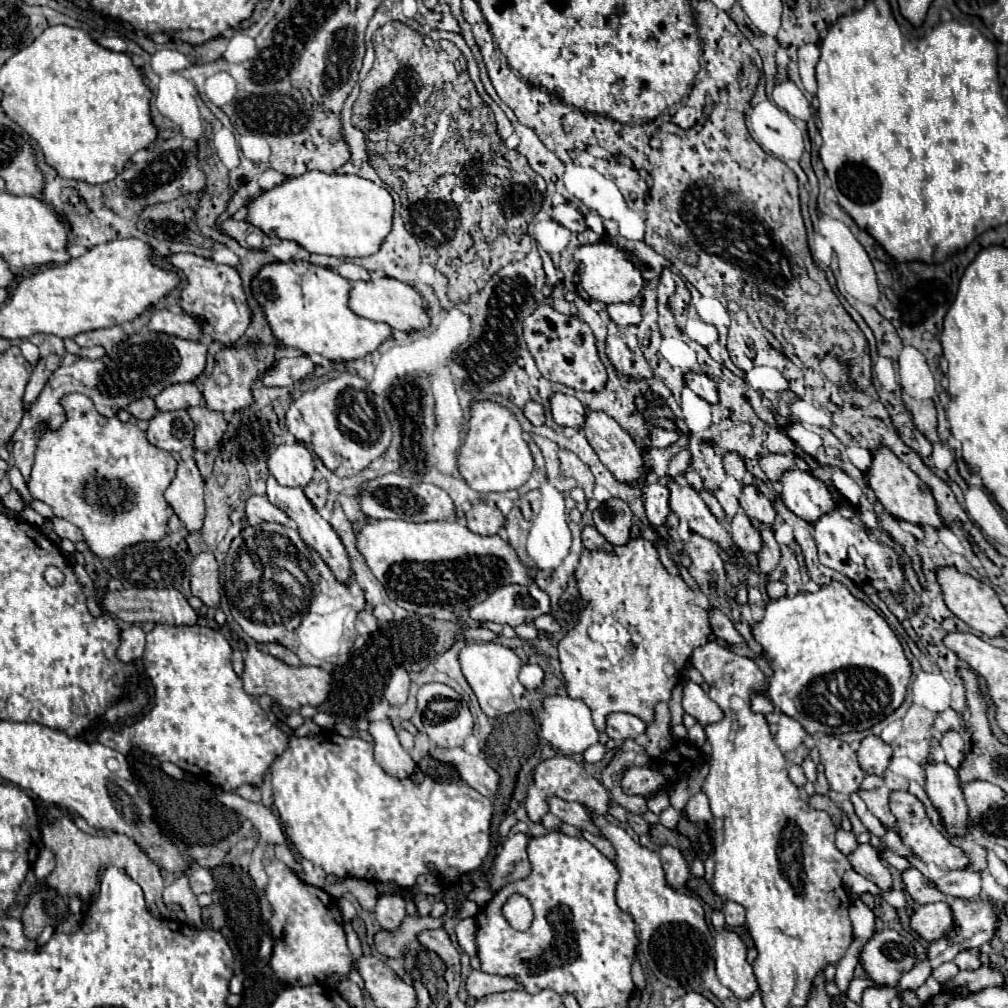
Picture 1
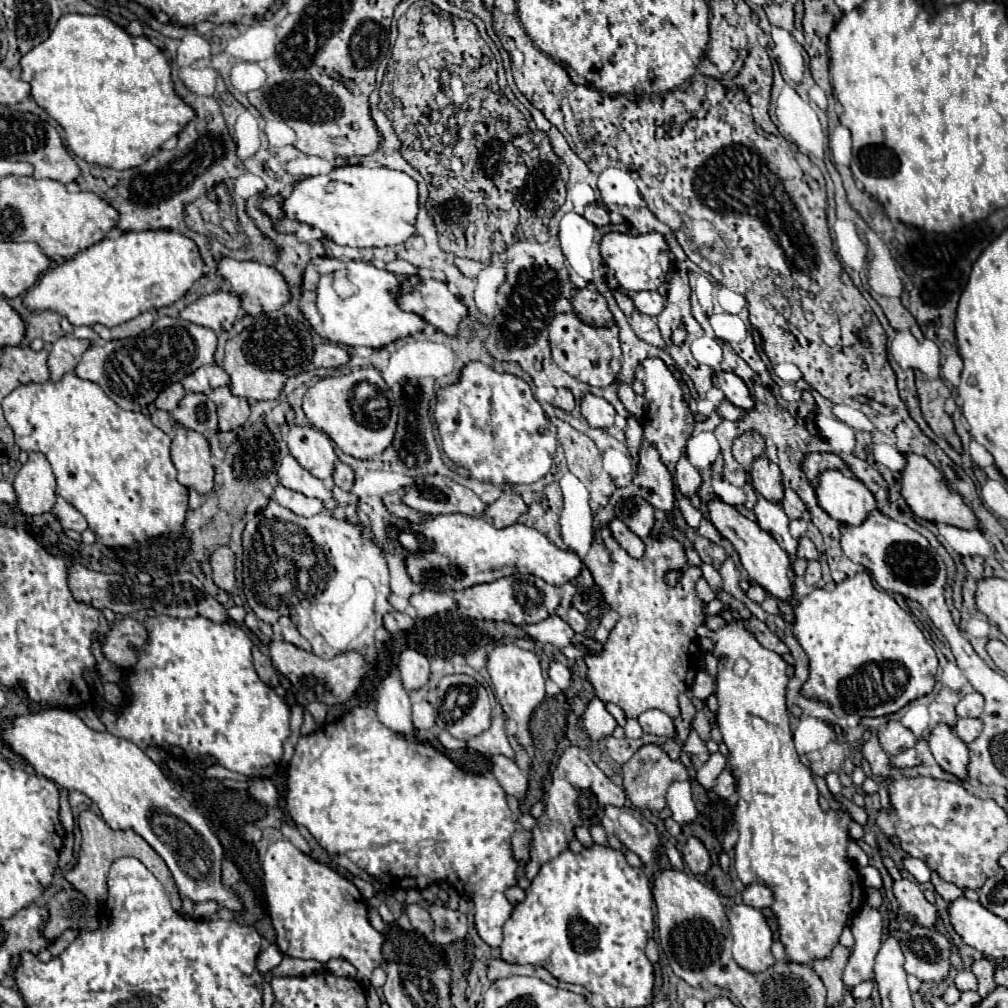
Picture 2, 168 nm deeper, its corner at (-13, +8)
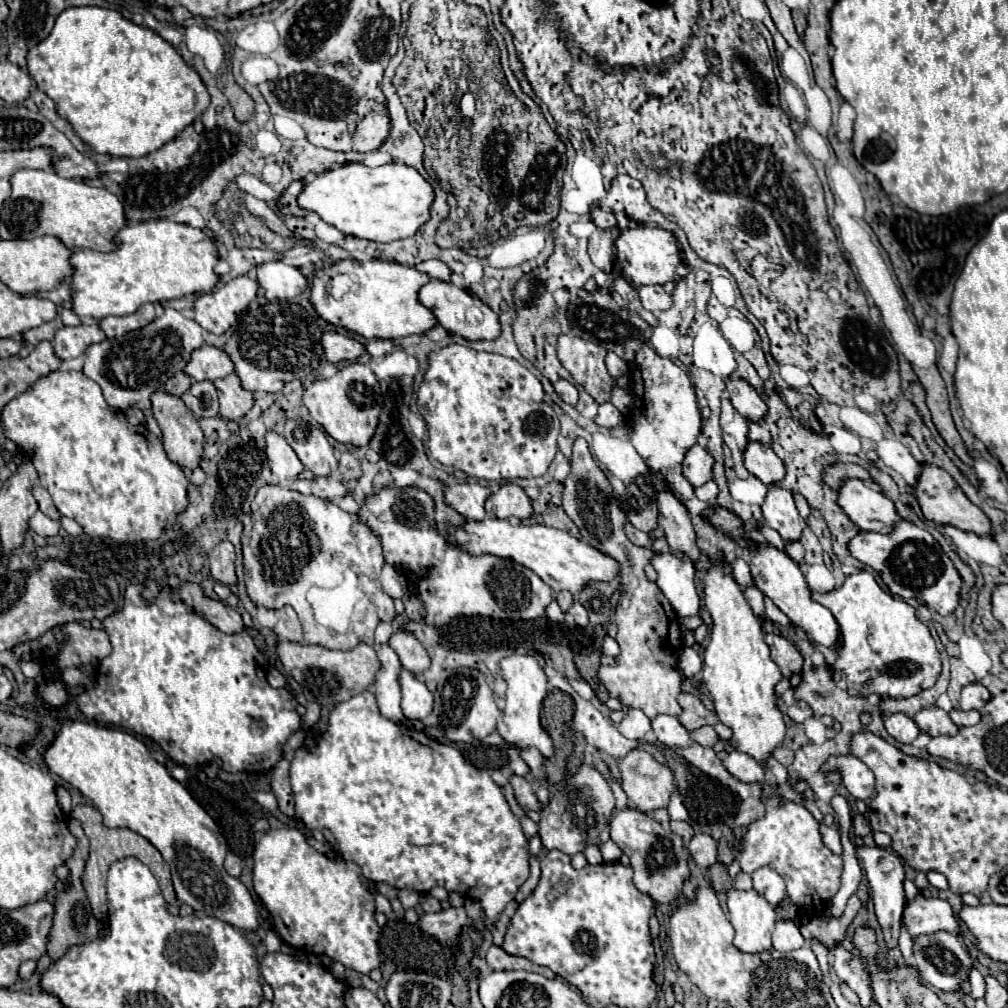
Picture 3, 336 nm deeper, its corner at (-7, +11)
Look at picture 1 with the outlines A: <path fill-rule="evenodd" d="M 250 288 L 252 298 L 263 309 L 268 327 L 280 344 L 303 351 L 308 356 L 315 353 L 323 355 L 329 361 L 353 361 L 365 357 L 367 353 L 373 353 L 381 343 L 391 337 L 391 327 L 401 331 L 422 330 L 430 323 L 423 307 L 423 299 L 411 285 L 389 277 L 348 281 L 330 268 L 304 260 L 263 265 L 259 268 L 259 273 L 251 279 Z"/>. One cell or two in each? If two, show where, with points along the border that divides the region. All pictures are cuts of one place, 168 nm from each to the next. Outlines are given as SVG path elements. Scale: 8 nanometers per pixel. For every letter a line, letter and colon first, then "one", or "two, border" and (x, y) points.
A: two, border (350, 281), (347, 293), (347, 306), (362, 318), (384, 322), (390, 327)

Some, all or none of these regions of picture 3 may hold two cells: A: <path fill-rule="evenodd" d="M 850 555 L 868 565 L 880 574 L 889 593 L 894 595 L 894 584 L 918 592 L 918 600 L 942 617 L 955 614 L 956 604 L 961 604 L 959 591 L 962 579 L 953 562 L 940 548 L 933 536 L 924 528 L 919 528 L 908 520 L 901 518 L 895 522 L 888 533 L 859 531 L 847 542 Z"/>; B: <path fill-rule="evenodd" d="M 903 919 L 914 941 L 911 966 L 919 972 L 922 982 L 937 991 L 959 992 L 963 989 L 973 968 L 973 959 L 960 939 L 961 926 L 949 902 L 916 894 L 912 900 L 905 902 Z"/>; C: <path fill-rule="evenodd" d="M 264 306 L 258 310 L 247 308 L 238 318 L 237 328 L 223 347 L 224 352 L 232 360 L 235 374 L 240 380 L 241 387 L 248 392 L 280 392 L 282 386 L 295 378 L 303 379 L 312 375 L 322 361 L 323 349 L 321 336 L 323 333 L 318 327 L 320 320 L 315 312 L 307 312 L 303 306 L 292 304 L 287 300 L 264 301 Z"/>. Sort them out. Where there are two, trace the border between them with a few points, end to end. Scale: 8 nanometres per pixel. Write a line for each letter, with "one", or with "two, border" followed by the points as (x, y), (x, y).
A: one
B: two, border (959, 936), (940, 929), (913, 937)
C: one

